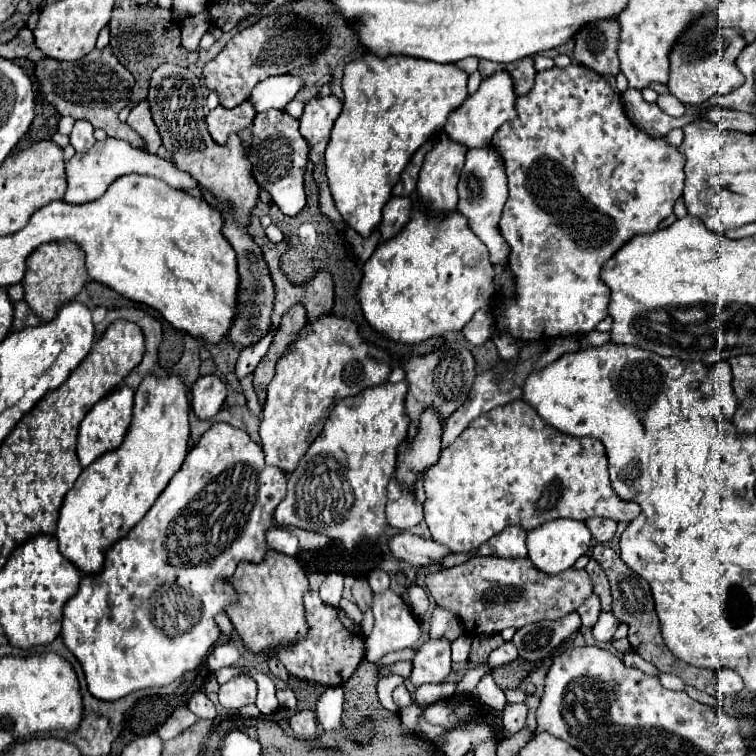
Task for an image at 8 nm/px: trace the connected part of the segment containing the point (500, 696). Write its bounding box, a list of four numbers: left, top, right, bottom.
[474,675,506,711]

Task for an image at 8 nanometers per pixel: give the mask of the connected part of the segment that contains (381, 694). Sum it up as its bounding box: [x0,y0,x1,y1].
[377,677,402,714]

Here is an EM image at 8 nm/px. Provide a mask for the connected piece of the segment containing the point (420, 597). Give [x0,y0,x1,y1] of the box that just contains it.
[408,587,430,615]

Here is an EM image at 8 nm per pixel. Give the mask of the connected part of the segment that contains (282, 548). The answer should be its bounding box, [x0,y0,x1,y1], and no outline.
[266,525,298,557]

